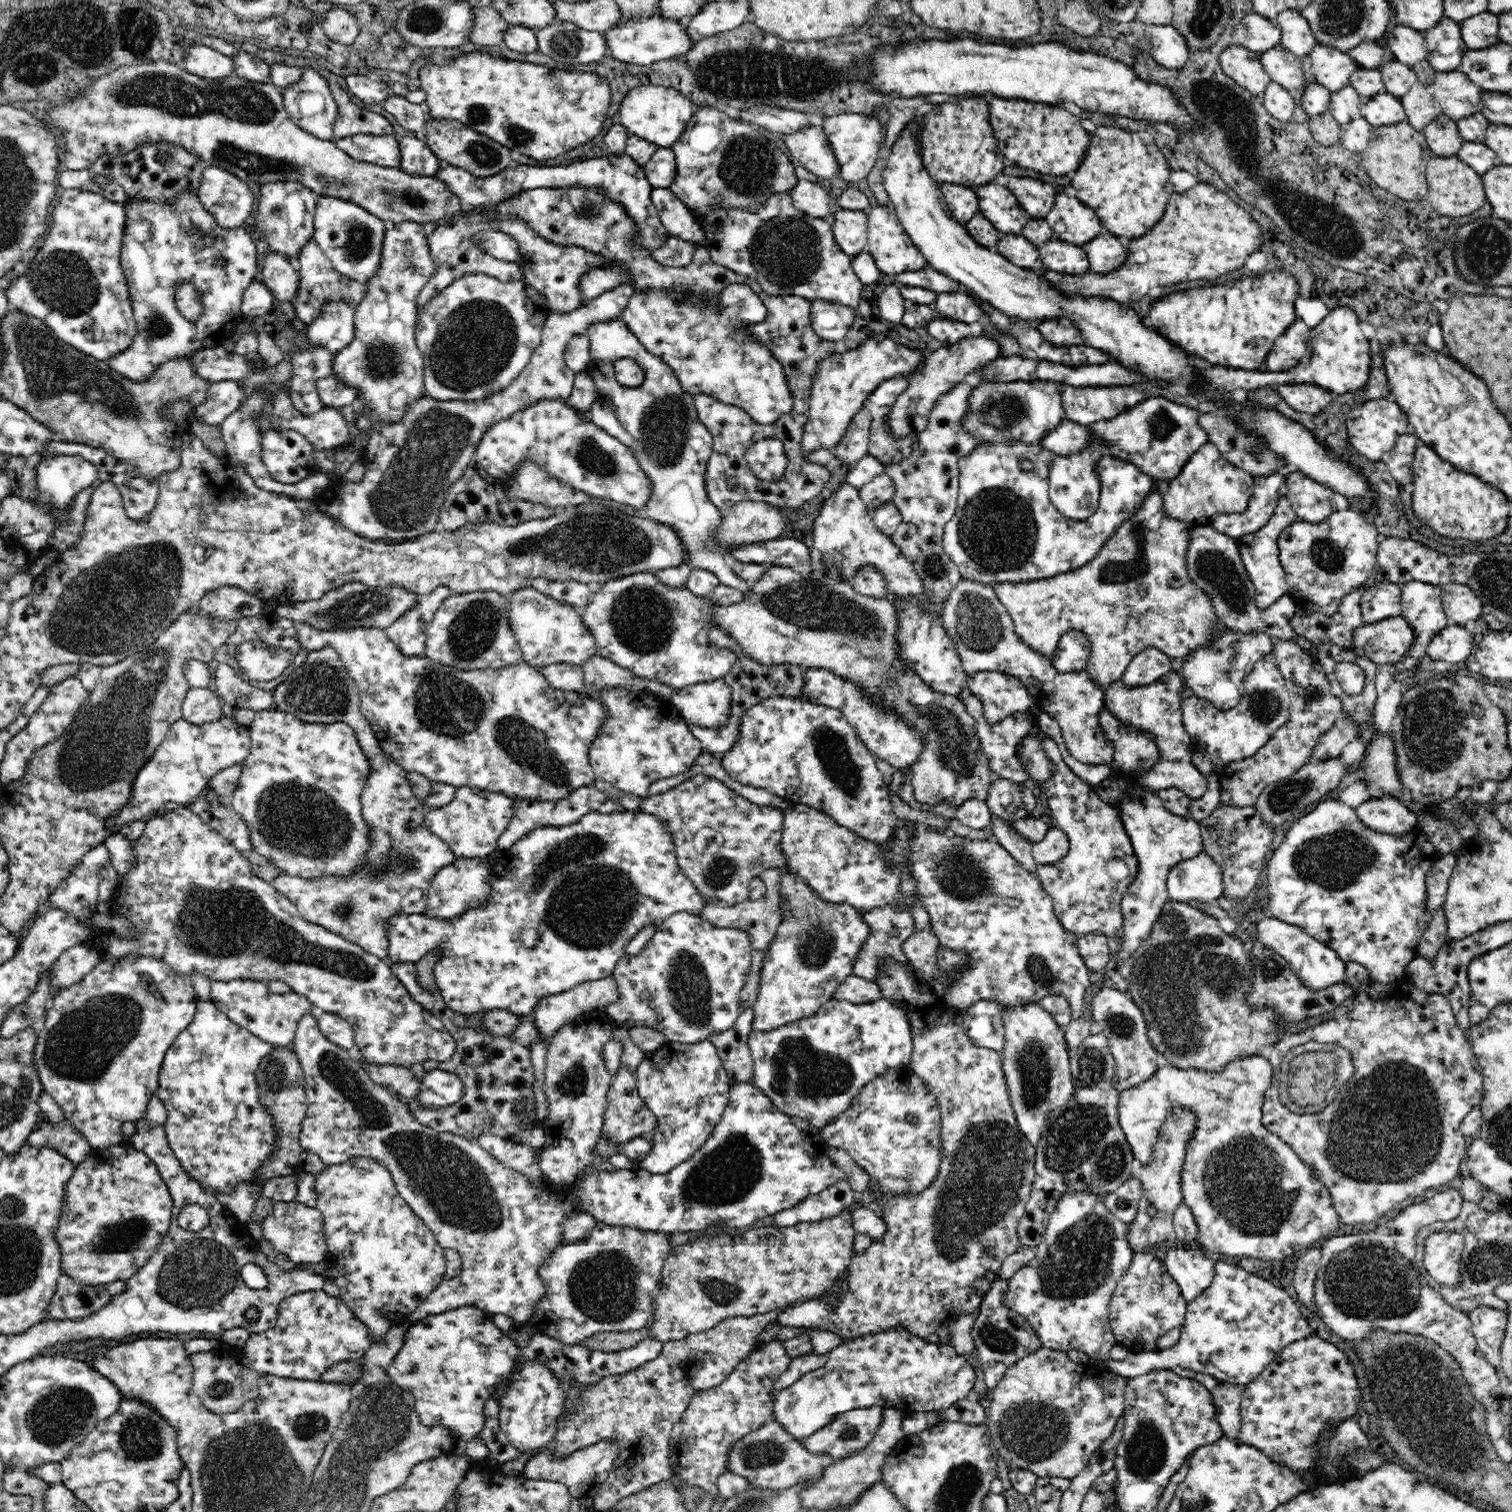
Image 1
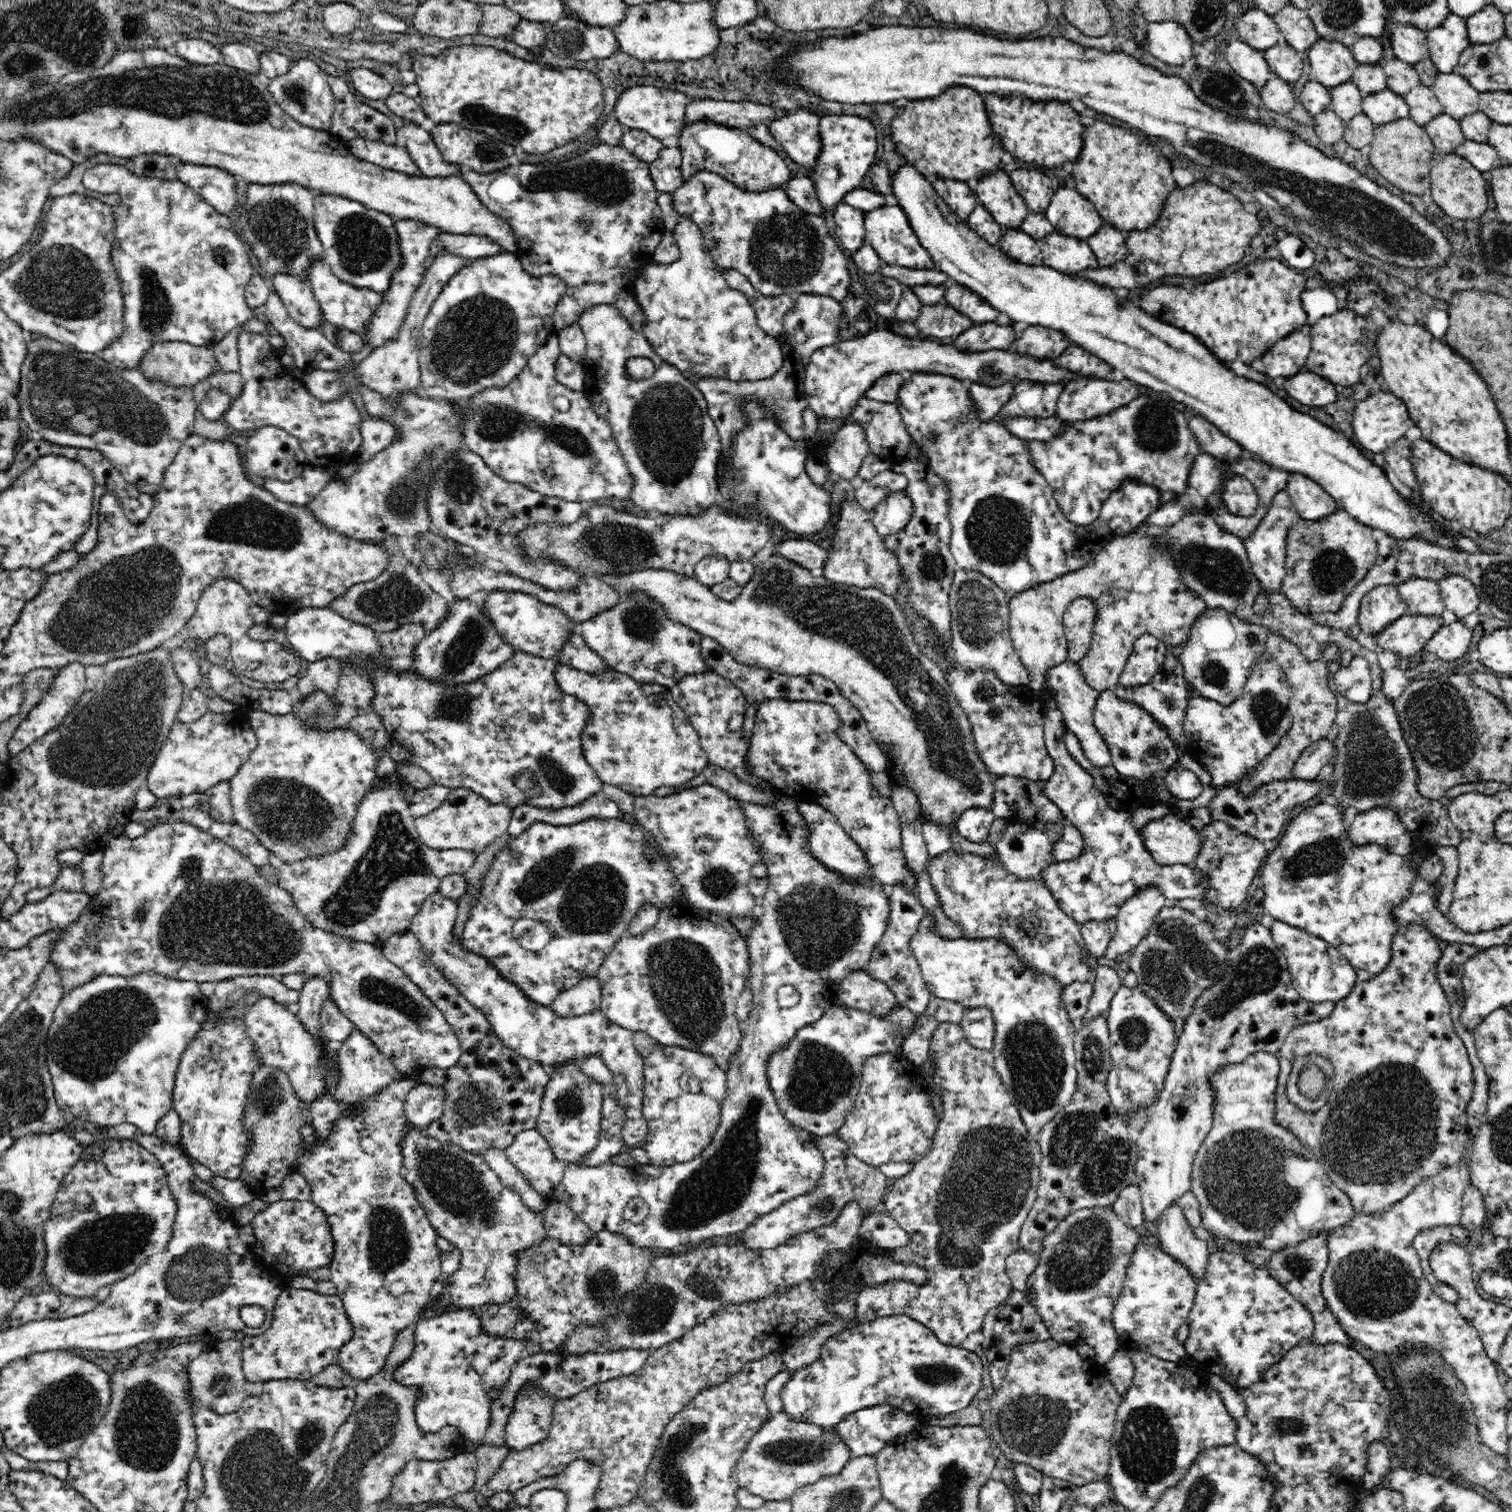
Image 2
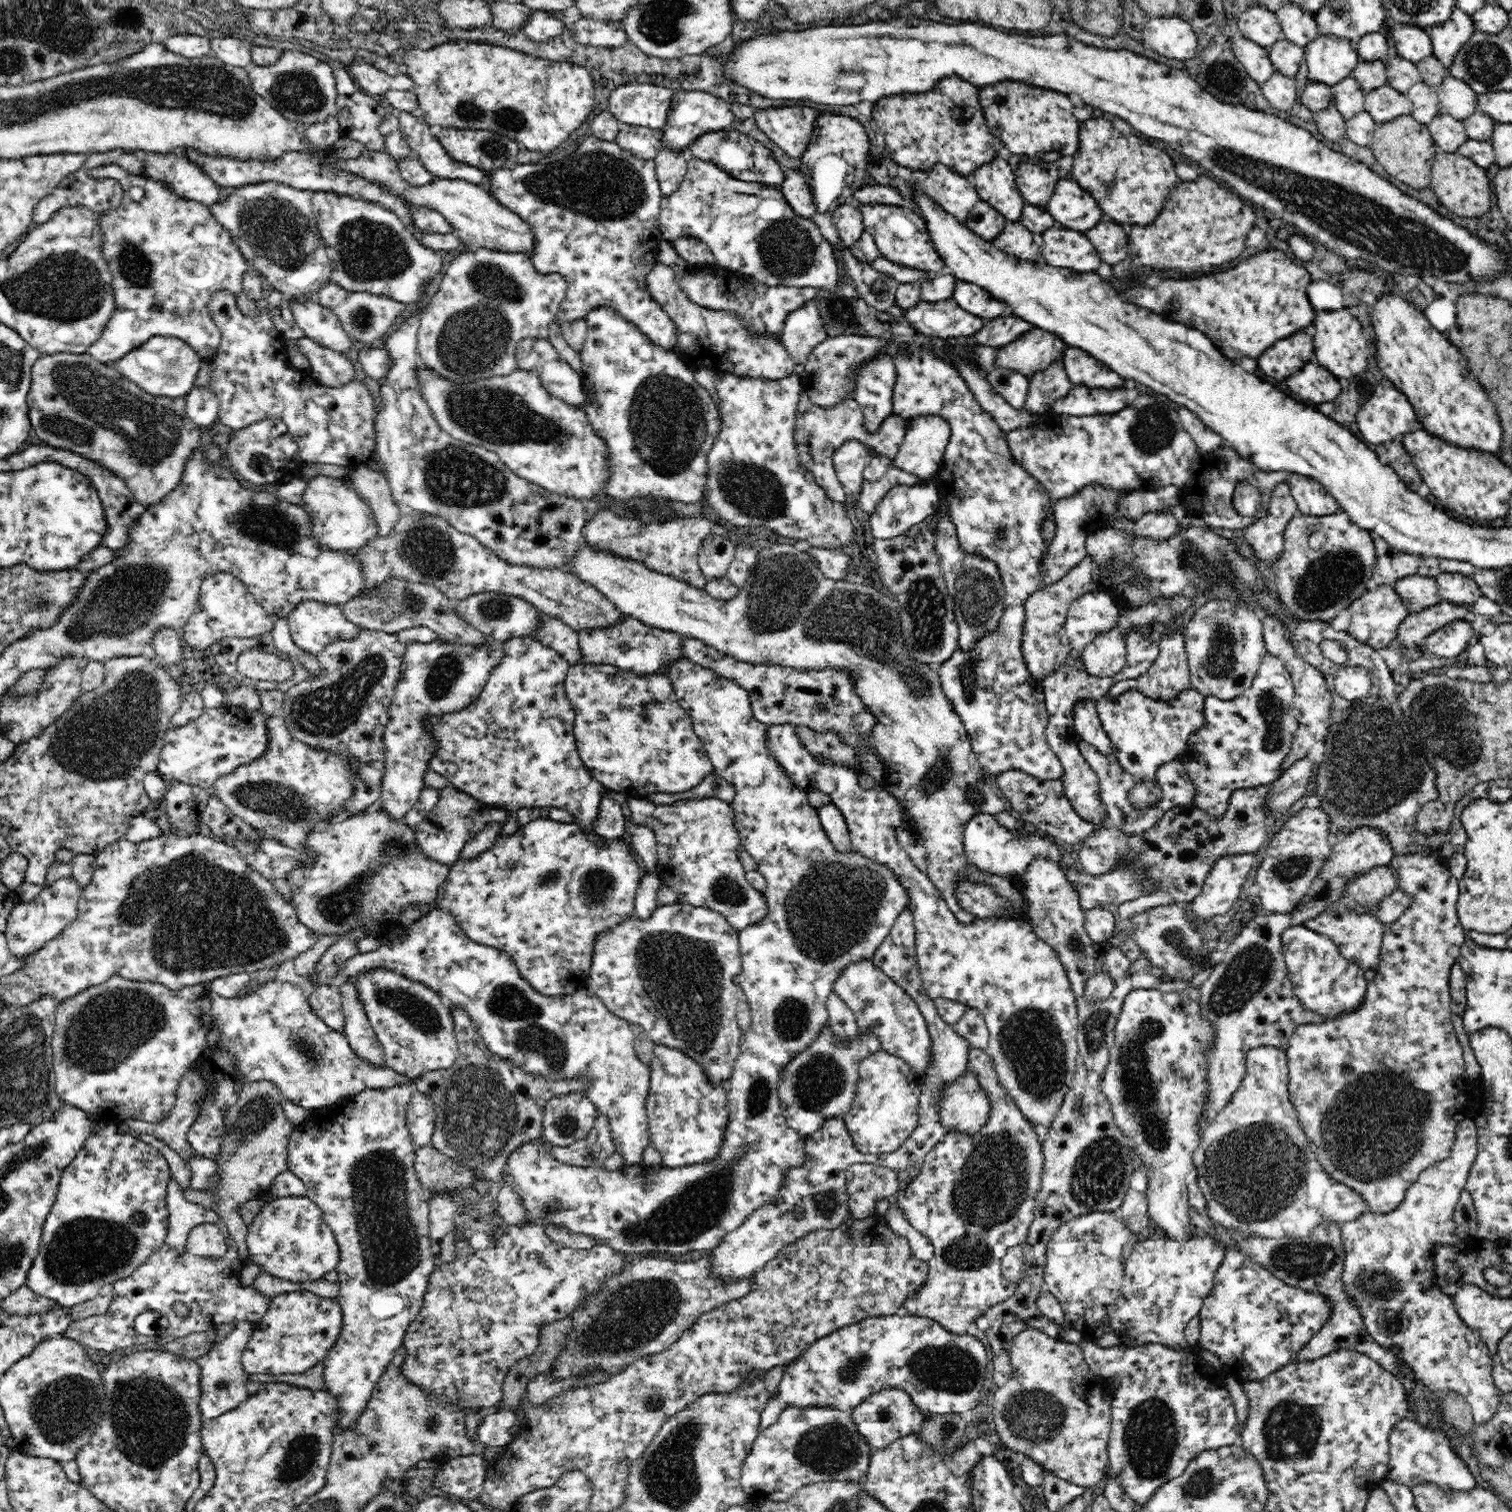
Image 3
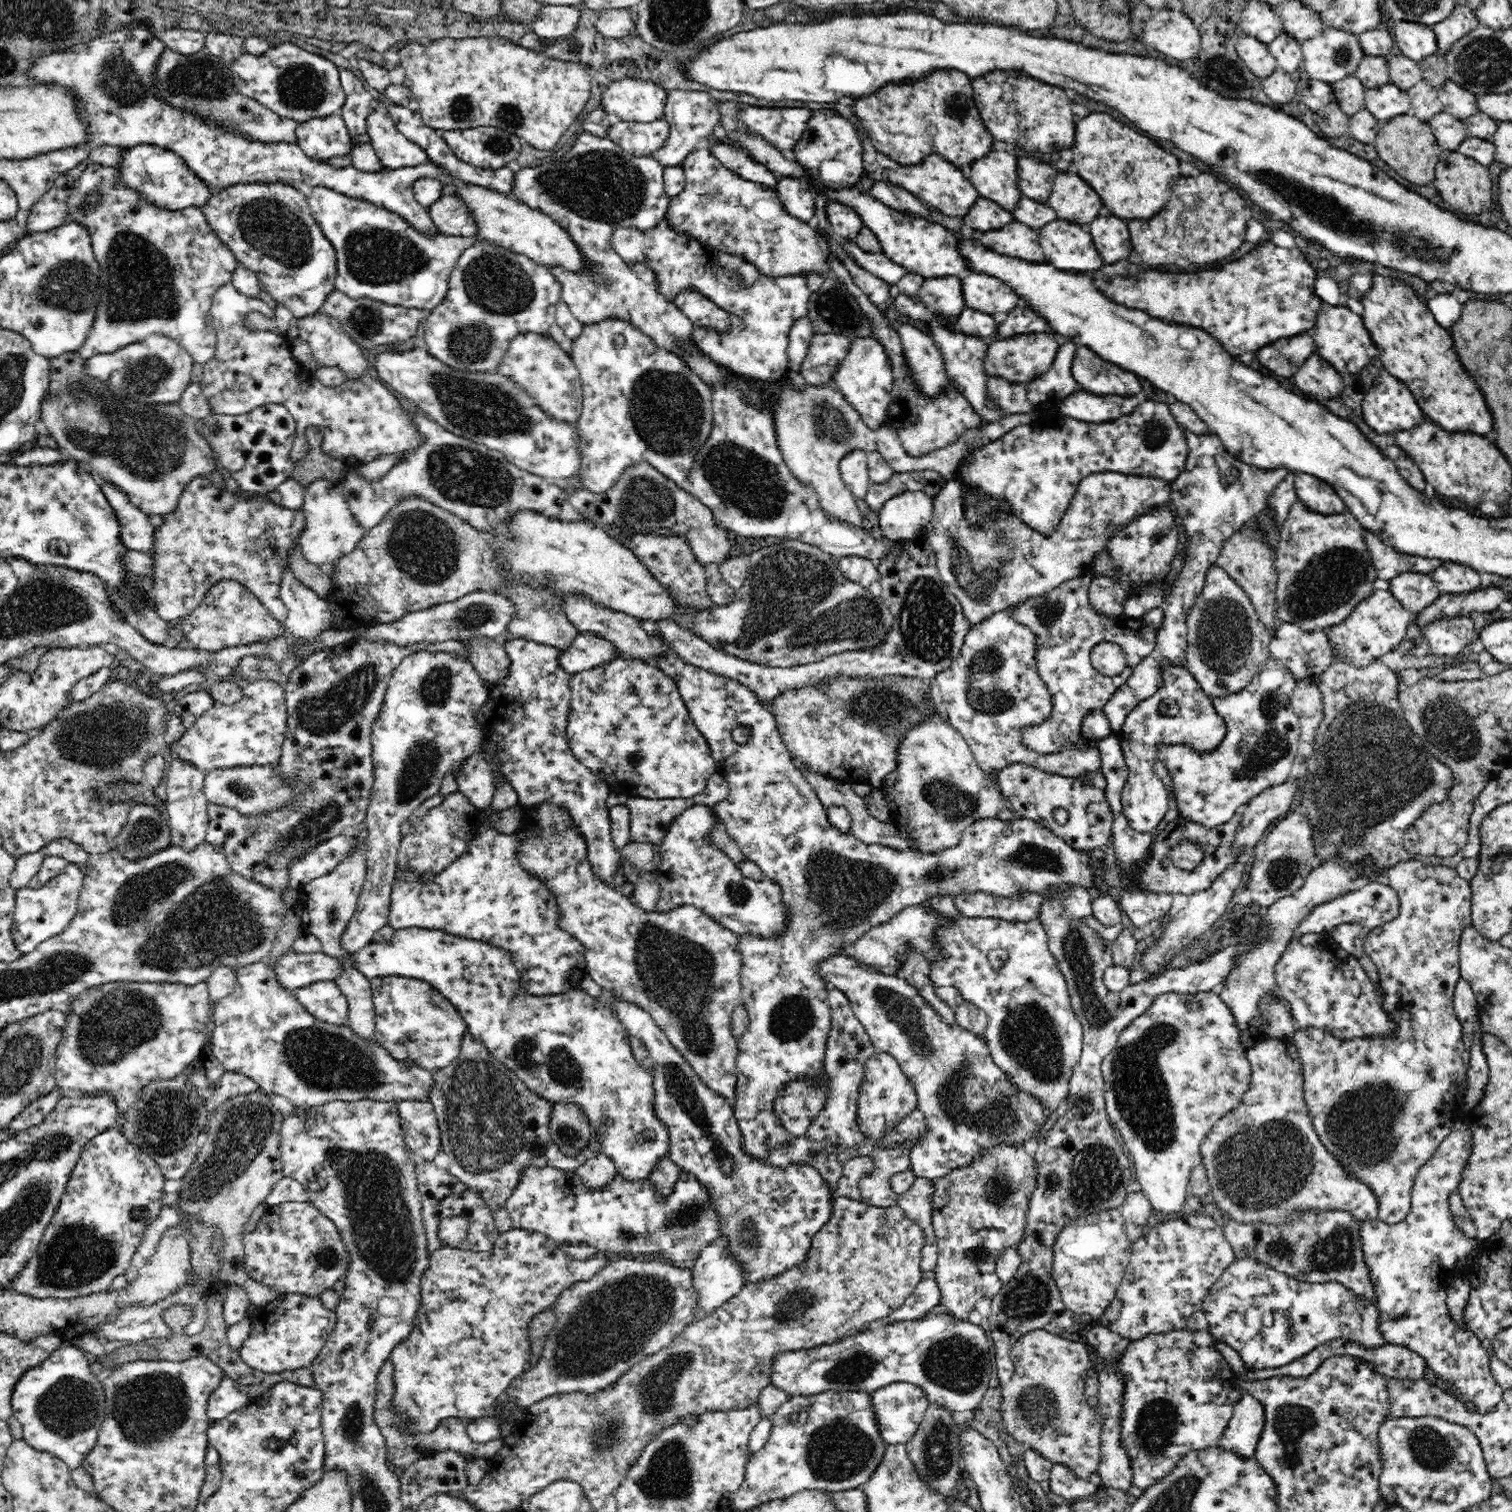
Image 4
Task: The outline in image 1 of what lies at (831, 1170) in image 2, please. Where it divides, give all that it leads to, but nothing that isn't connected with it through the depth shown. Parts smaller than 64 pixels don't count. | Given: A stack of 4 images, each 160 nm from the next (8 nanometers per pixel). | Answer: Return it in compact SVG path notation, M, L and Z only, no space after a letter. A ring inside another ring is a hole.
M846 1180L834 1183L834 1186L801 1200L796 1206L777 1212L772 1218L771 1226L782 1228L800 1222L832 1218L856 1200L854 1193Z

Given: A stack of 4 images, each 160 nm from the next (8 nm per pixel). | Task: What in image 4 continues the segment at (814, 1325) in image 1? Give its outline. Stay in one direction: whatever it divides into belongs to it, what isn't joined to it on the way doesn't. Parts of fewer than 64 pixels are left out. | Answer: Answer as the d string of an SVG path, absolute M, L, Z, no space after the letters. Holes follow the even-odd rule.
M998 1144L988 1146L981 1154L974 1158L970 1165L960 1166L950 1170L942 1178L929 1179L933 1184L932 1216L930 1220L937 1238L939 1255L934 1266L934 1280L940 1289L938 1305L944 1306L944 1313L958 1318L958 1321L967 1320L974 1310L975 1303L981 1298L992 1300L995 1294L1003 1287L1003 1282L997 1275L995 1264L1005 1248L1016 1248L1022 1240L1027 1225L1027 1210L1030 1198L1037 1186L1037 1165L1034 1156L1031 1156L1024 1144Z

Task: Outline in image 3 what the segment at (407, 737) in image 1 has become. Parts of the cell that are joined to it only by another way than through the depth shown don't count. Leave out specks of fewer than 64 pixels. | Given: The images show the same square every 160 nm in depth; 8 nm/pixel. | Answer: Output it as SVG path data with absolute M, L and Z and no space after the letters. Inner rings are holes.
M302 602L287 616L292 642L315 655L334 642L350 642L360 634L360 626L350 622L340 605ZM512 638L508 640L508 642L500 644L500 646L502 646L504 651L502 660L498 663L498 666L492 669L488 681L486 681L477 700L458 713L434 716L431 717L429 721L425 722L425 728L429 730L437 746L434 757L430 758L429 768L444 776L447 784L456 787L462 792L468 793L472 798L475 798L475 800L489 805L503 807L508 811L517 811L522 808L535 808L539 810L544 807L567 810L577 822L581 822L580 826L586 834L592 834L592 832L594 832L592 822L594 822L594 818L597 818L598 806L600 806L601 800L605 797L607 789L590 774L590 771L587 769L587 766L584 766L582 759L579 757L579 752L577 751L573 733L576 714L574 705L572 705L572 702L569 700L564 686L564 680L570 665L568 665L568 661L566 661L565 658L562 658L562 655L559 655L553 648L542 645L537 639Z

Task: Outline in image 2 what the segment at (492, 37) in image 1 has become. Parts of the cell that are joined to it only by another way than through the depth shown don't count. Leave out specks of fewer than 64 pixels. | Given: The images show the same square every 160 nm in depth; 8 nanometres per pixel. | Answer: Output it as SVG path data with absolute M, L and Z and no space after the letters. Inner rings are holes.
M485 4L482 7L482 22L477 34L491 37L510 36L520 22L518 14L504 5Z

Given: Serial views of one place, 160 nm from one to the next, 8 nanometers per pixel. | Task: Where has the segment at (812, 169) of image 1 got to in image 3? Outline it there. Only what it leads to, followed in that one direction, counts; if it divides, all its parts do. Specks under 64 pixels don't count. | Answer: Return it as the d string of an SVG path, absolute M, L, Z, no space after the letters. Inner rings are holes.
M804 106L768 108L756 112L756 124L792 160L800 159L815 128L816 112Z

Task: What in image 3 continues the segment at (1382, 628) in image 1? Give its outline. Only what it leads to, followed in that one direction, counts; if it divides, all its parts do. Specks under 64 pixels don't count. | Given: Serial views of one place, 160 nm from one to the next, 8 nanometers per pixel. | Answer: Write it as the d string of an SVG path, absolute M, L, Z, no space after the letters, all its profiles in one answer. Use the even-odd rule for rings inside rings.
M1442 601L1436 606L1422 609L1418 613L1410 613L1397 629L1397 640L1407 649L1414 647L1423 649L1423 644L1430 634L1454 621L1462 621L1471 606L1453 606Z

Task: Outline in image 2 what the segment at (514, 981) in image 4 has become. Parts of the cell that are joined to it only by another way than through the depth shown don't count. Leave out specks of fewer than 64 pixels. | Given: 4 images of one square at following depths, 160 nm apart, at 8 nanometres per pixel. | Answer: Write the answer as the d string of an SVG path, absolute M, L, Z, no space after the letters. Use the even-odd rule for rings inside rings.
M436 890L426 898L418 914L411 920L408 930L416 935L420 947L437 964L443 977L457 988L470 1004L482 1010L501 1044L508 1049L536 1064L547 1065L548 1069L600 1055L604 1065L614 1076L612 1083L616 1088L615 1097L624 1109L629 1110L628 1120L621 1134L623 1144L626 1150L641 1146L648 1136L649 1127L641 1110L645 1088L644 1058L635 1048L633 1031L614 1024L601 1010L573 1017L558 1017L549 1005L540 1005L526 997L514 982L500 977L498 970L494 965L490 965L488 959L466 951L460 941L452 939L457 908L456 900L443 896Z

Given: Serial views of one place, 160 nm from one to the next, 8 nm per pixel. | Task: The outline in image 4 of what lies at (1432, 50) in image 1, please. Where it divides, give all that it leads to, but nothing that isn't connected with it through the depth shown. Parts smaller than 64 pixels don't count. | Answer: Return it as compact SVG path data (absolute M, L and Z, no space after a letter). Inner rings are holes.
M1461 2L1458 3L1448 18L1430 26L1436 34L1437 52L1444 57L1446 51L1449 51L1459 38L1466 36L1479 23L1470 7Z

